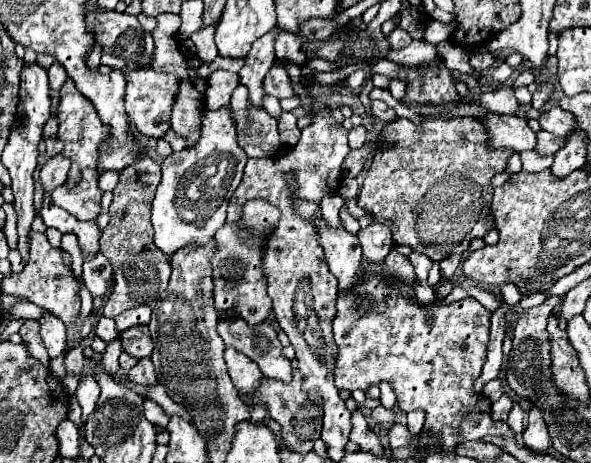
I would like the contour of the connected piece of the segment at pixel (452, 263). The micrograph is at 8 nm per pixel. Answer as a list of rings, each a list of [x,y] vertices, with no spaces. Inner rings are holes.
[[[454,254],[454,256],[450,256],[450,258],[446,258],[446,260],[442,260],[442,262],[440,262],[440,276],[442,276],[442,280],[434,286],[436,300],[438,300],[438,290],[440,290],[440,286],[444,286],[444,282],[452,278],[452,274],[454,274],[454,270],[458,268],[460,260],[462,260],[462,256],[460,256],[460,254]]]

